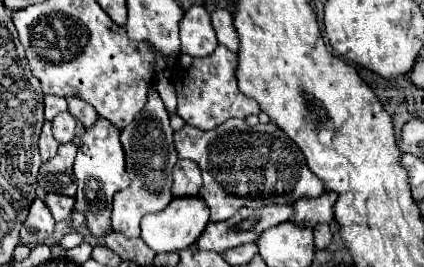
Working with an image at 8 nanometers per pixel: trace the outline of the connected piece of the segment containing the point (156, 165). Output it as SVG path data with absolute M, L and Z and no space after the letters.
M149 88L145 108L135 116L131 126L121 130L121 144L125 150L125 170L131 184L117 192L113 198L113 230L125 238L139 238L139 222L149 212L161 212L171 198L171 170L177 162L173 148L173 130L169 126L169 114L155 88Z

